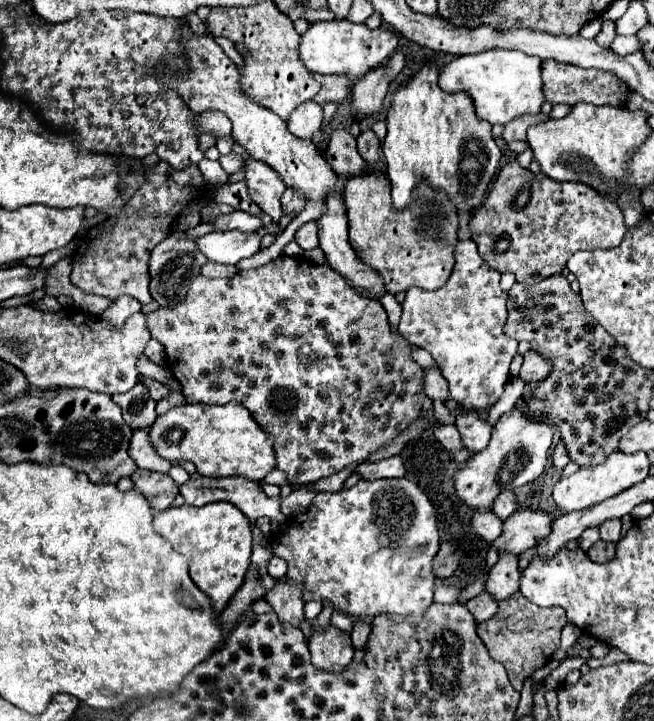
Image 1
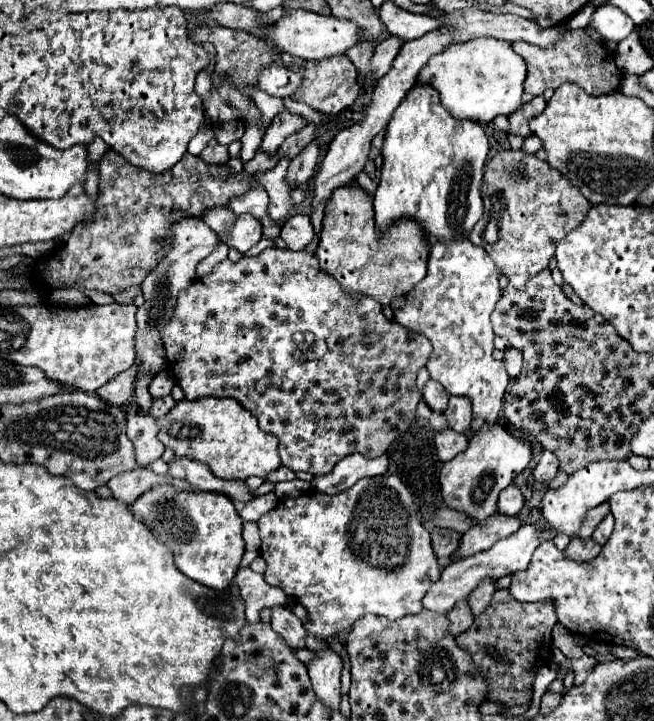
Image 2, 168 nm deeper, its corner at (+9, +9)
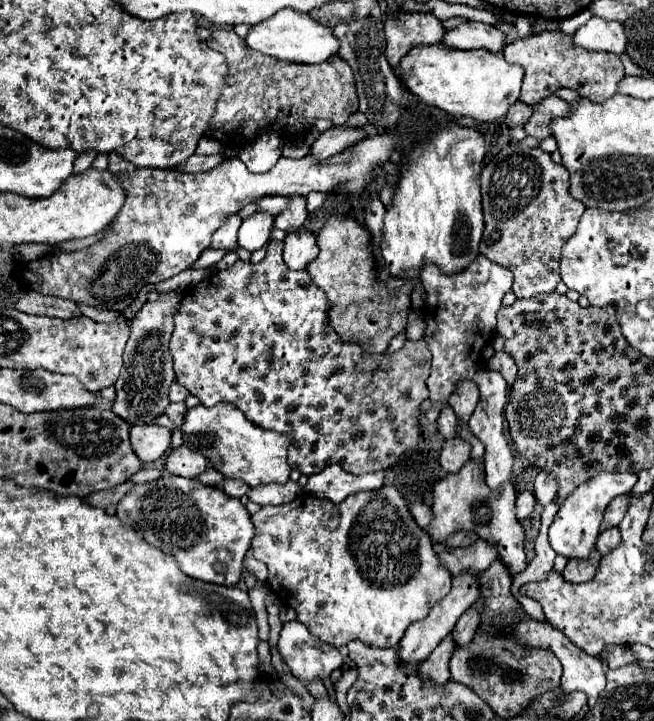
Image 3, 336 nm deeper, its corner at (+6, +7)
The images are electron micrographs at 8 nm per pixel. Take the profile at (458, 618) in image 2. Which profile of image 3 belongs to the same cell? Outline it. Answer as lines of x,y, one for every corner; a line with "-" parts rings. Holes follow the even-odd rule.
450,633
448,637
444,637
444,639
440,641
440,645
438,645
438,647
428,655
428,659
420,665
420,675
422,675
422,677
430,675
432,681
436,681
436,683
448,681
448,679
450,679
448,661
450,661
454,649
456,649
456,643
454,643
452,633

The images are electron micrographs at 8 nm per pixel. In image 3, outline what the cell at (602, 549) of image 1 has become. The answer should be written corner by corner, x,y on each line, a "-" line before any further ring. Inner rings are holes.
594,549
594,551
590,553
590,557
588,557
588,559
584,559
584,561
570,559
570,561
566,563
564,571
562,571
564,579
566,579
566,581
570,581
570,583
584,583
584,581
592,579
592,577
594,577
594,573
596,573
596,567
598,567
600,557
602,557
602,555
600,555
600,551
598,551
598,549

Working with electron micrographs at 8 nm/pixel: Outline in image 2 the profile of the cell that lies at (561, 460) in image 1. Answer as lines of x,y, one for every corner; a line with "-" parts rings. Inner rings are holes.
543,451
541,461
539,461
537,467
533,469
533,477
535,477
537,481
541,481
541,483
551,483
557,471
559,471
557,457
555,457
551,451

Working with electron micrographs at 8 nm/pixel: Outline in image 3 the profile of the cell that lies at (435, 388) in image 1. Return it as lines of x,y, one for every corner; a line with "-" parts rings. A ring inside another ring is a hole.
444,405
442,411
440,411
440,417
438,417
438,431
444,435
444,439
450,439
450,437
456,437
456,415
452,411
450,405

